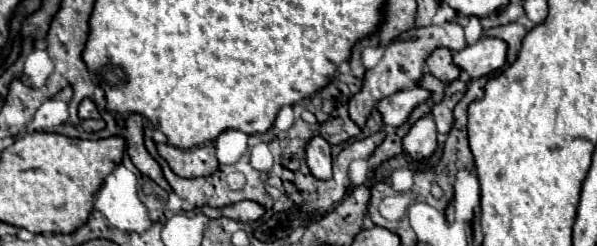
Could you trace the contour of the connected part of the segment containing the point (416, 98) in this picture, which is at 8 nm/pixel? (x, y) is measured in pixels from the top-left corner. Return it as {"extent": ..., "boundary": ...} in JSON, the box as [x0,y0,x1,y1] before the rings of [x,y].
{"extent":[377,85,429,127],"boundary":[[[417,85],[413,89],[405,89],[405,91],[399,91],[399,93],[393,93],[385,99],[381,99],[381,103],[377,103],[377,111],[381,113],[385,125],[399,127],[407,121],[413,107],[419,105],[421,101],[425,101],[427,97],[429,97],[429,91],[425,91],[423,87]]]}

